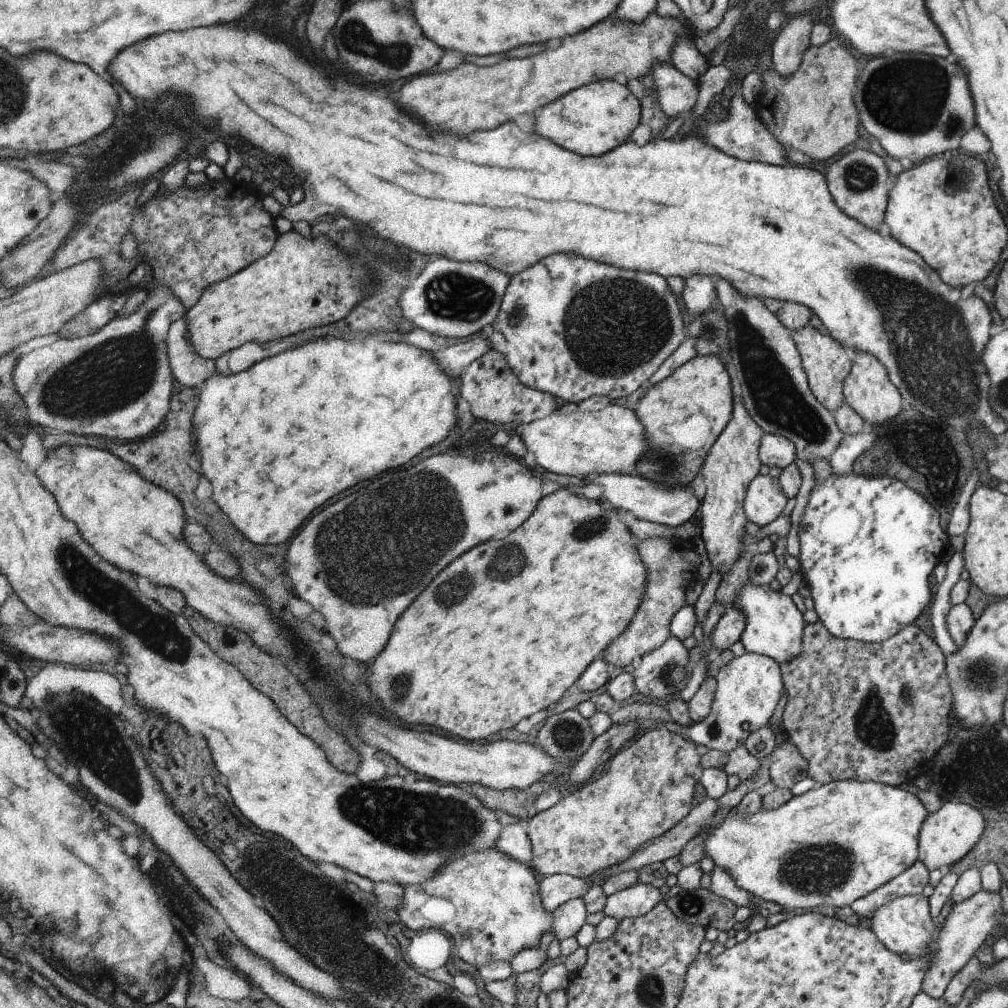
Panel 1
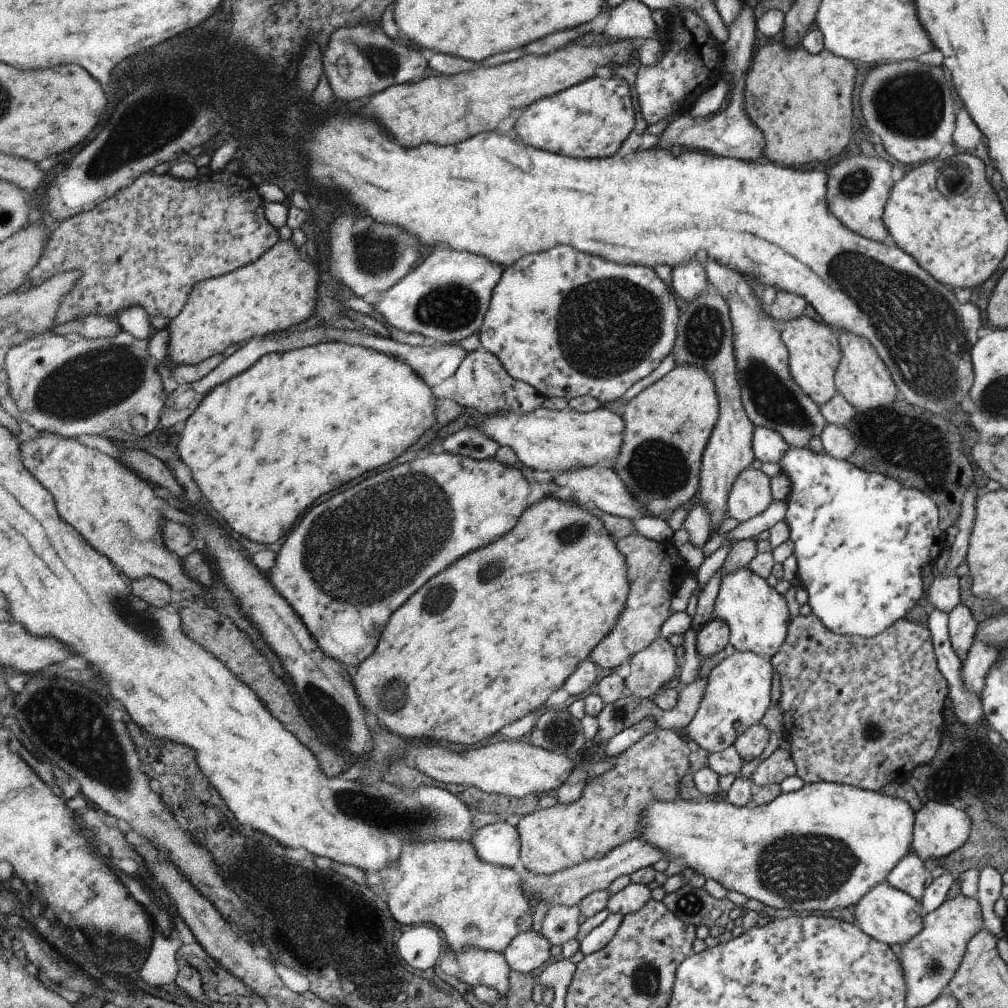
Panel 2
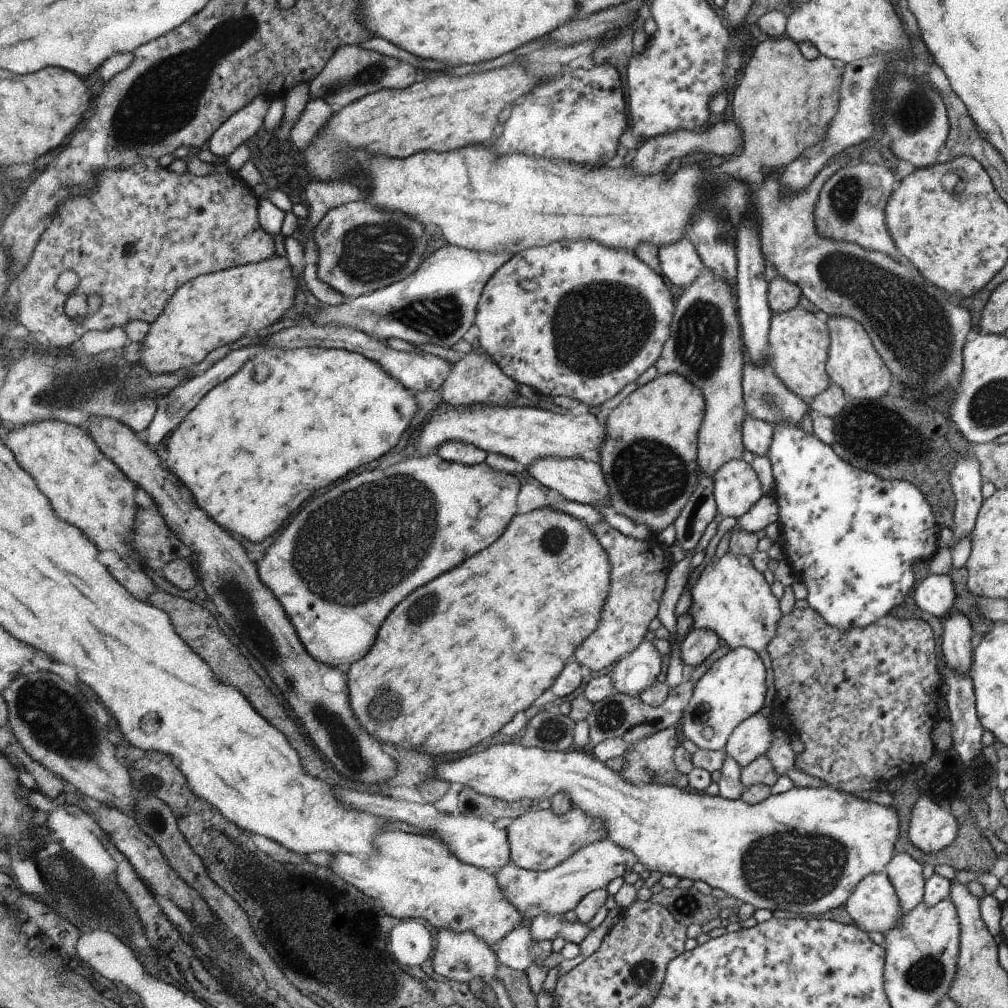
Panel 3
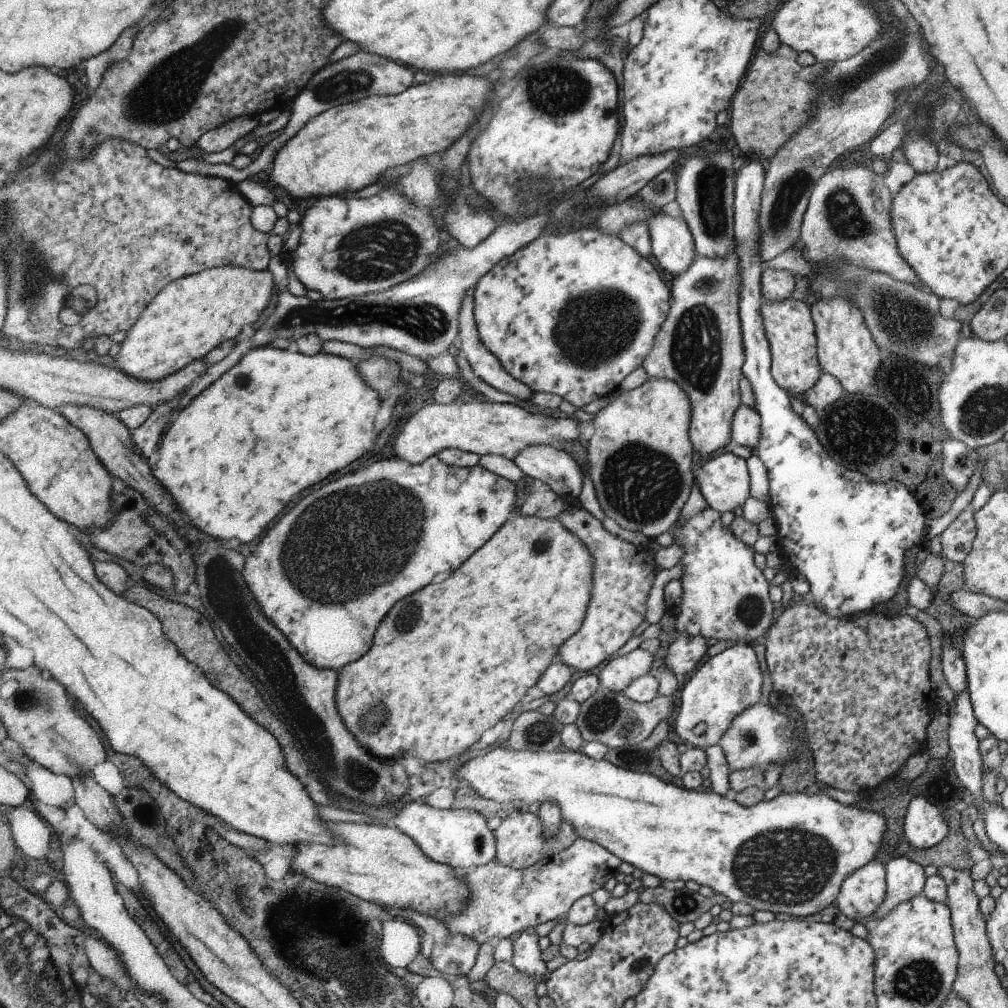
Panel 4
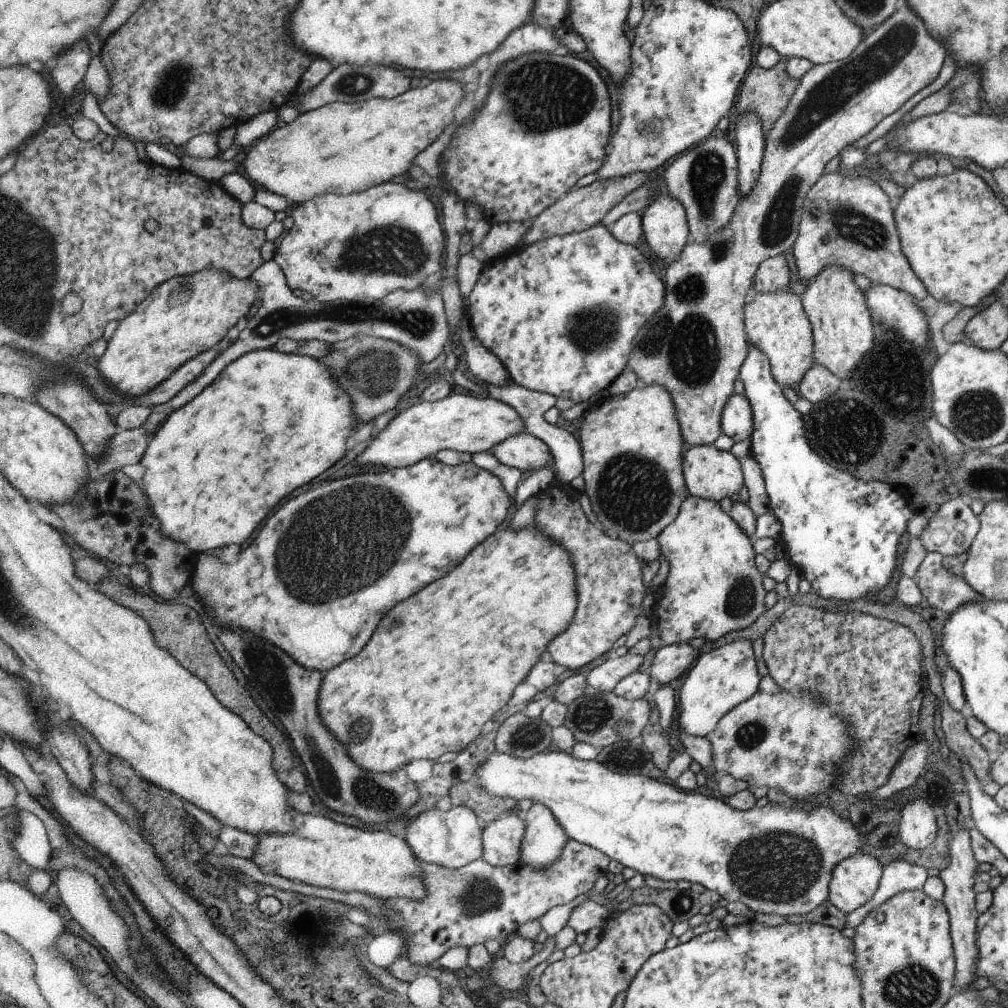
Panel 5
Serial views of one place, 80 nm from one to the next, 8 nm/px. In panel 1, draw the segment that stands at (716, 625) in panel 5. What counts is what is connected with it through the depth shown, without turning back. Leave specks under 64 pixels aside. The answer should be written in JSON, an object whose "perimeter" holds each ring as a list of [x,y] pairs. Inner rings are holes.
{"perimeter":[[[749,580],[731,606],[742,609],[747,616],[739,641],[746,652],[766,655],[781,663],[790,663],[803,652],[803,635],[807,626],[802,612],[789,595],[769,590],[769,586],[756,586]]]}

